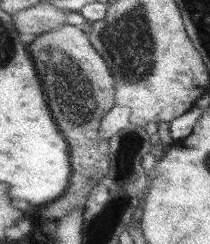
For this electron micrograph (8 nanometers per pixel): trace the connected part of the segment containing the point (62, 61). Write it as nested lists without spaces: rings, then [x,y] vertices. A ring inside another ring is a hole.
[[[67,23],[61,29],[37,36],[29,47],[33,59],[37,61],[37,71],[41,73],[45,97],[49,97],[55,121],[71,145],[73,176],[69,187],[58,200],[38,208],[45,221],[59,221],[71,215],[73,209],[78,209],[80,205],[85,205],[86,209],[93,189],[106,179],[112,169],[110,141],[101,139],[100,131],[103,118],[116,107],[117,81],[90,37],[79,26]]]

